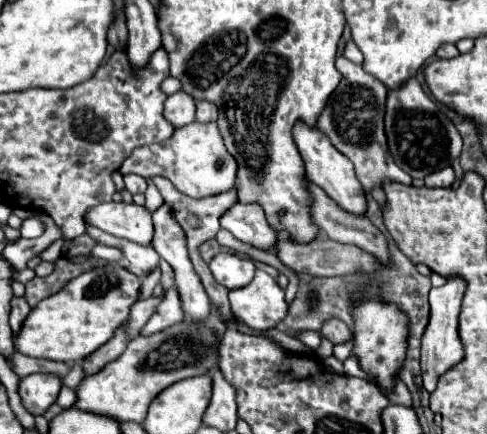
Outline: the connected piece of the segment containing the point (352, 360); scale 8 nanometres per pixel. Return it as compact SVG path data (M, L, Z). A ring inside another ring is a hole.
M349 356L345 362L343 362L343 370L347 376L359 376L359 378L367 378L367 374L359 368L359 362L355 356Z

